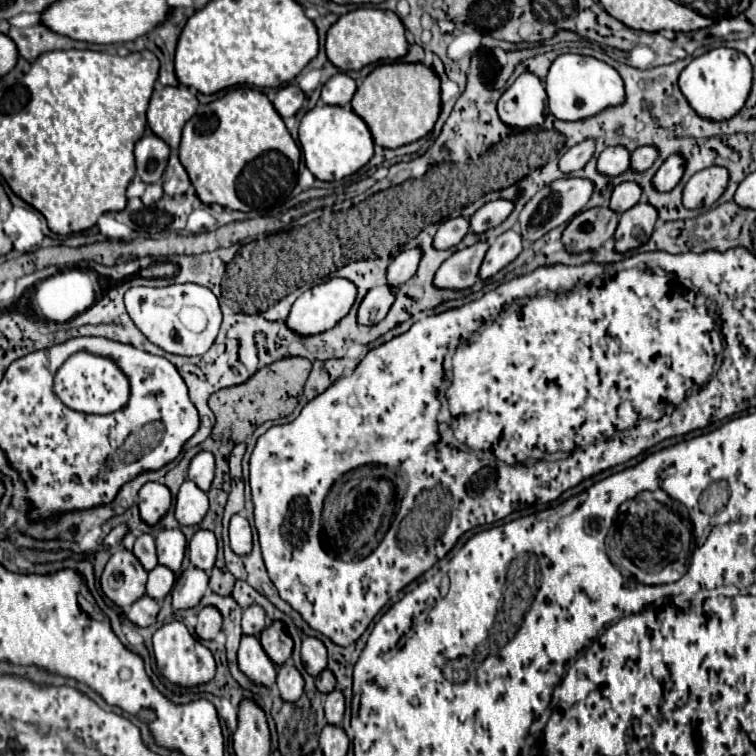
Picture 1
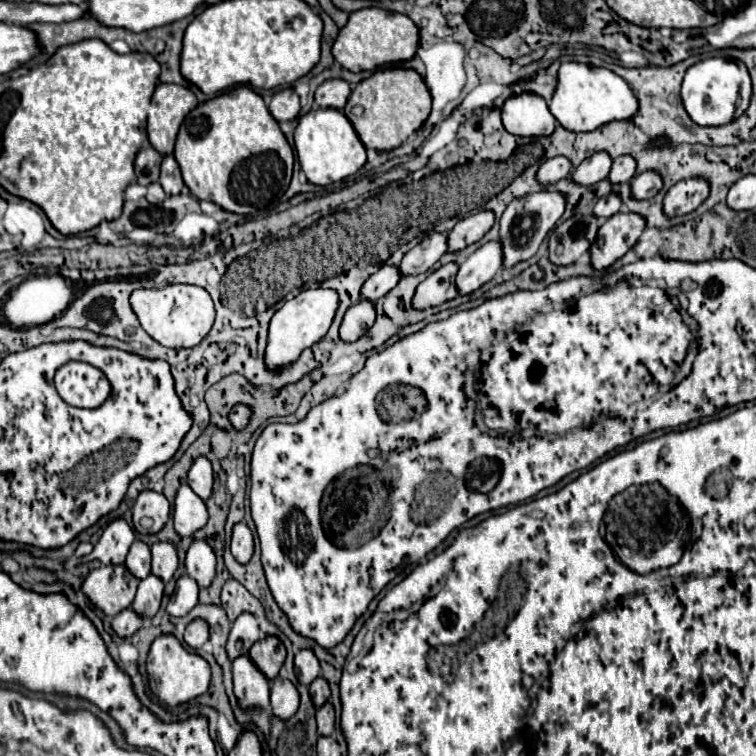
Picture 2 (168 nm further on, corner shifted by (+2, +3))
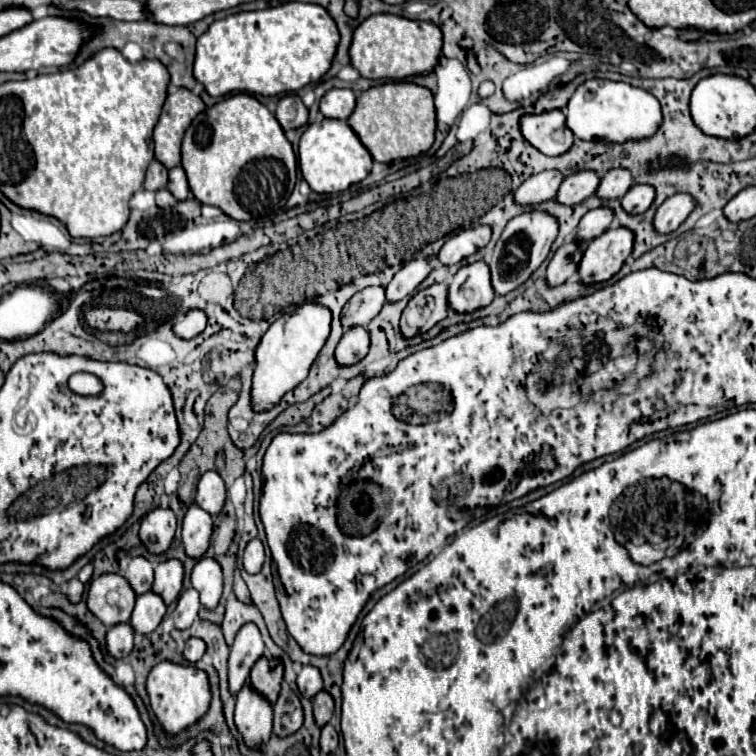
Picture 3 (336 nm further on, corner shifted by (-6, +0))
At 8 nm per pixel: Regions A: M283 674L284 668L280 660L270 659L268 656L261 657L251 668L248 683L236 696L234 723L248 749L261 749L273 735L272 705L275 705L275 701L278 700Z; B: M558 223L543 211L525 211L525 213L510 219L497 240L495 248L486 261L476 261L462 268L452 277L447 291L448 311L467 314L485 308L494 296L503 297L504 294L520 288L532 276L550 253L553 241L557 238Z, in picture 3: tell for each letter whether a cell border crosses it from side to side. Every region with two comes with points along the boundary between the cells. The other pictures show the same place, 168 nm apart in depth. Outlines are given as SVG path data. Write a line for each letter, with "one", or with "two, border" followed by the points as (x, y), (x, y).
A: two, border (248, 684), (254, 692), (258, 693), (271, 705)
B: two, border (487, 262), (490, 285), (495, 295)

